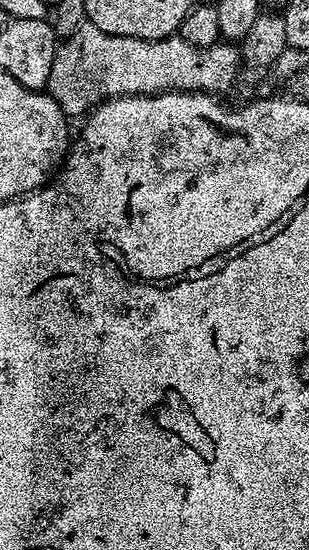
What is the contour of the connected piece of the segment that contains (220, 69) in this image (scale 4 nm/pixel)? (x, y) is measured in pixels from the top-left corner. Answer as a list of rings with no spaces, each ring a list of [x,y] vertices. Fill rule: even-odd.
[[[88,23],[57,46],[47,86],[49,96],[59,103],[66,117],[84,118],[91,107],[114,97],[140,97],[154,93],[225,93],[243,73],[240,48],[218,43],[210,49],[191,47],[179,35],[161,41],[107,35]]]

